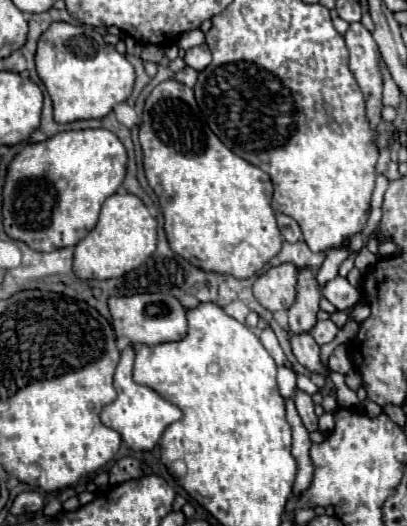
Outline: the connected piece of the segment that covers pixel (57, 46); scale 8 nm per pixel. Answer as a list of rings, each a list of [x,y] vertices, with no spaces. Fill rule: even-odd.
[[[53,22],[39,38],[35,52],[37,74],[53,100],[53,118],[59,124],[103,118],[133,90],[135,72],[115,46],[107,44],[93,26]]]

